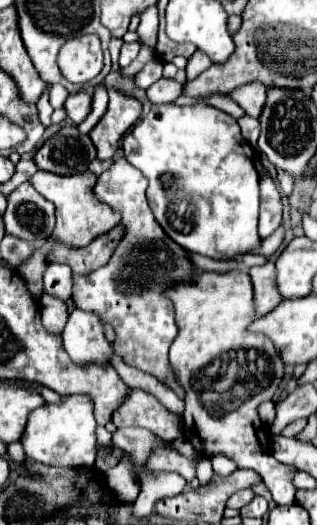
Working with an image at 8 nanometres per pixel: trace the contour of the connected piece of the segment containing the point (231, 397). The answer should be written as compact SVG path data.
M229 270L225 274L217 272L197 272L193 276L195 282L181 282L179 286L165 292L169 300L175 306L175 322L177 322L177 336L171 344L169 352L169 364L177 378L177 382L183 386L187 400L185 400L185 438L191 442L193 450L199 458L213 458L217 454L227 456L237 464L237 468L251 468L255 470L265 486L269 488L273 500L283 504L295 502L295 486L293 476L295 468L281 464L275 460L269 452L269 430L265 424L261 424L257 416L257 406L265 400L271 400L281 378L283 378L283 362L279 360L279 354L275 352L275 346L265 340L263 334L251 334L247 332L247 326L251 320L255 320L253 310L253 294L251 294L251 280L247 272L243 270Z

